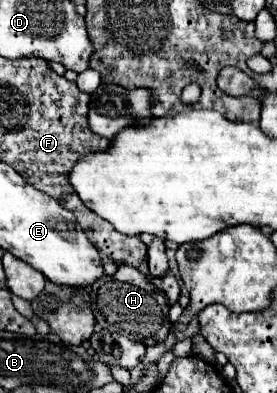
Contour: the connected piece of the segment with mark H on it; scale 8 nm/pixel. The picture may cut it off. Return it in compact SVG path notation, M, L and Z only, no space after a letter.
M120 265L116 275L106 275L102 277L102 281L98 279L90 287L90 299L96 323L104 329L124 333L144 345L162 343L170 333L172 323L168 321L168 299L152 285L152 281L144 273L140 273L132 265Z

